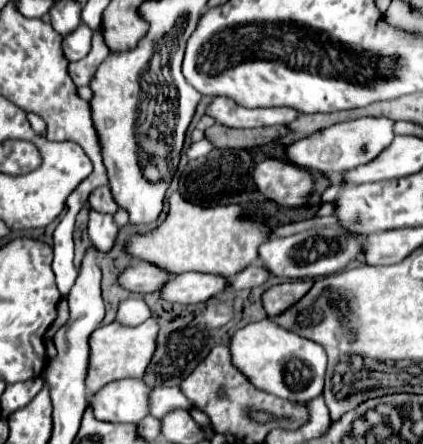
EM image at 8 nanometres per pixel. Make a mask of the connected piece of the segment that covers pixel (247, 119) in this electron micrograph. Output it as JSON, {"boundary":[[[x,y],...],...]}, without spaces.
{"boundary":[[[214,97],[206,107],[216,123],[226,127],[268,127],[268,125],[288,125],[298,117],[294,109],[242,109],[228,97]]]}

